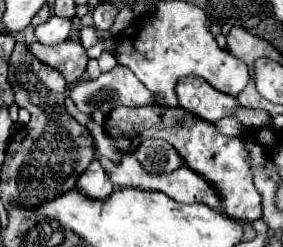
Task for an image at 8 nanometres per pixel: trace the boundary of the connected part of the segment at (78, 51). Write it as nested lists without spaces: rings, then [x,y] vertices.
[[[63,41],[59,45],[41,45],[41,43],[31,43],[29,49],[33,55],[37,55],[43,63],[51,65],[53,69],[61,71],[61,75],[67,79],[69,85],[77,83],[81,75],[87,69],[87,55],[81,43],[75,41]]]

